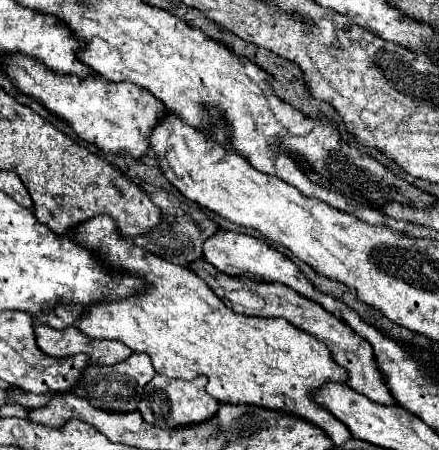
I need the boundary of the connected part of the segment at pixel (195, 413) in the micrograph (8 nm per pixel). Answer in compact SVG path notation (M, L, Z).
M154 375L154 379L144 387L144 395L138 409L144 415L144 419L148 419L148 423L154 423L158 427L178 427L206 421L218 411L218 401L212 399L204 389L206 381L208 379L204 377L198 377L194 381L182 381L168 379L166 375Z

